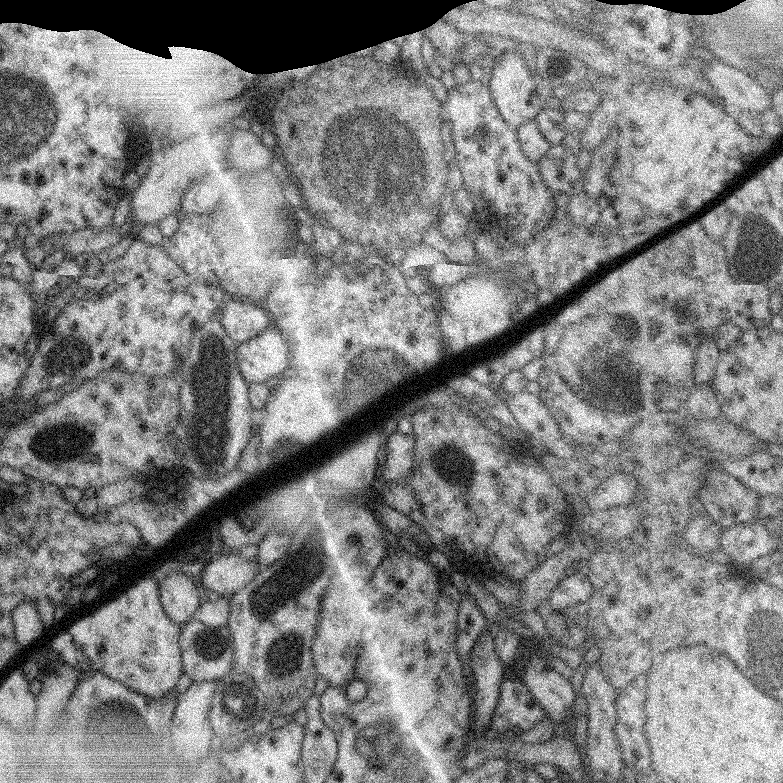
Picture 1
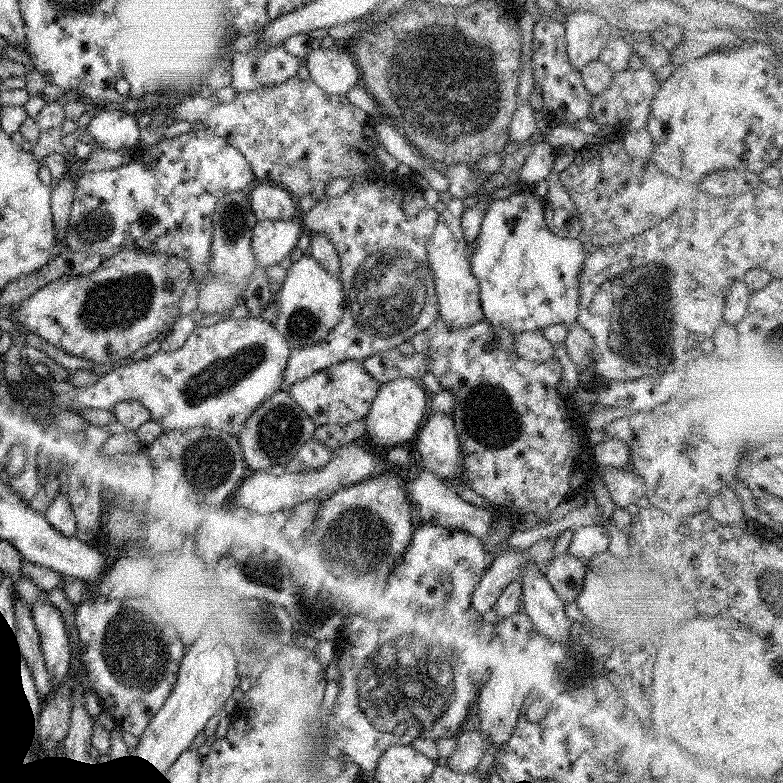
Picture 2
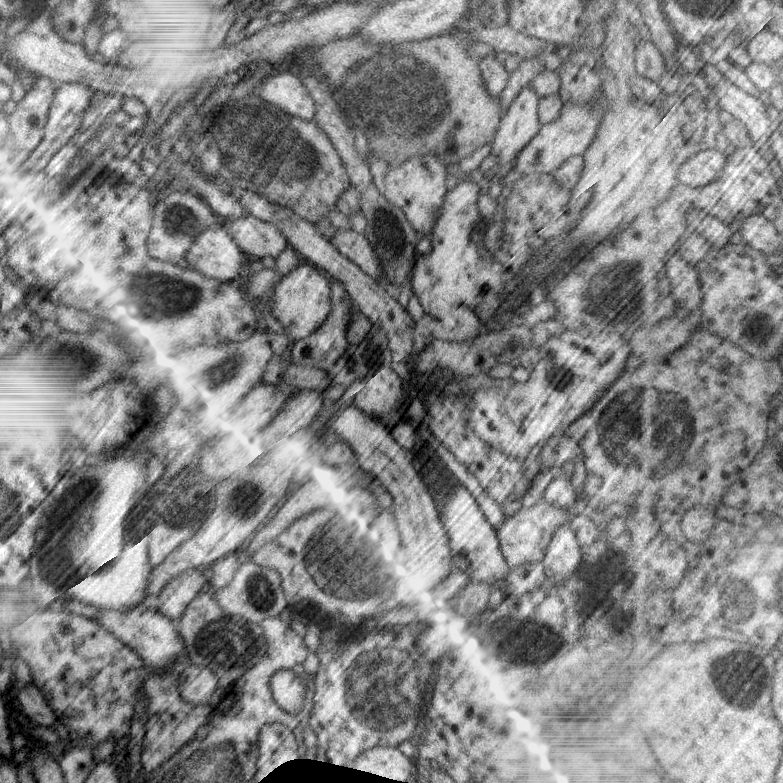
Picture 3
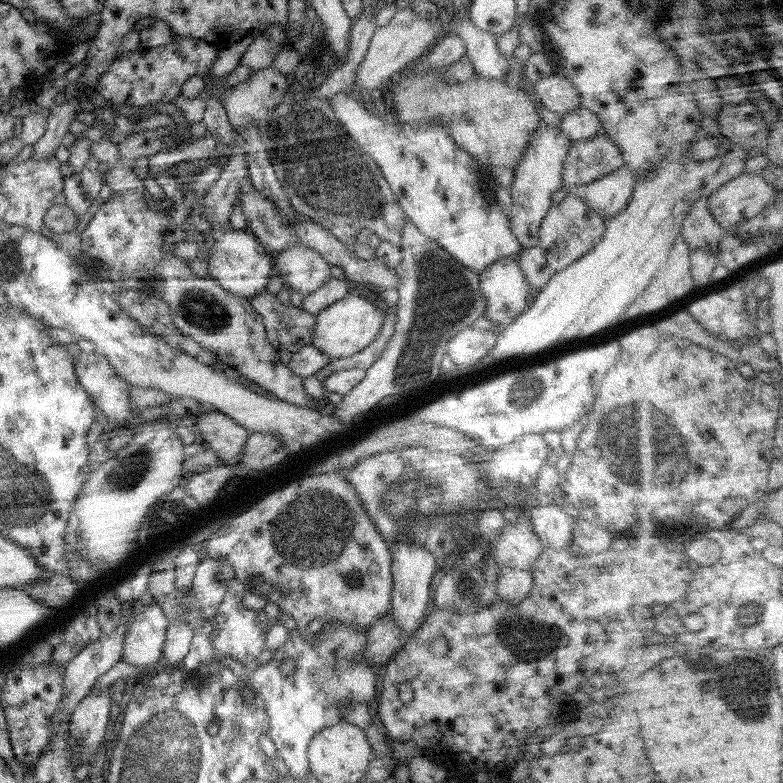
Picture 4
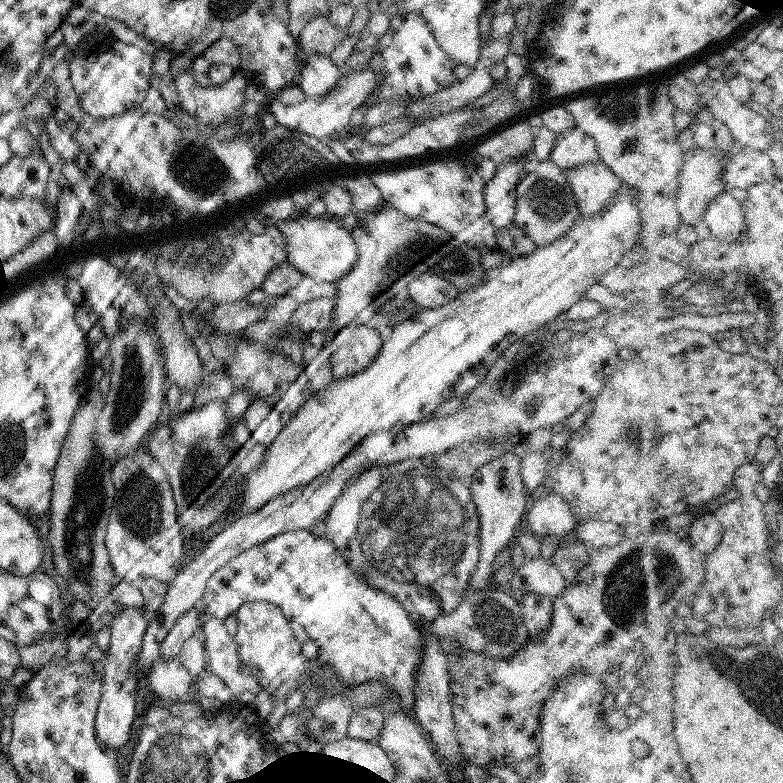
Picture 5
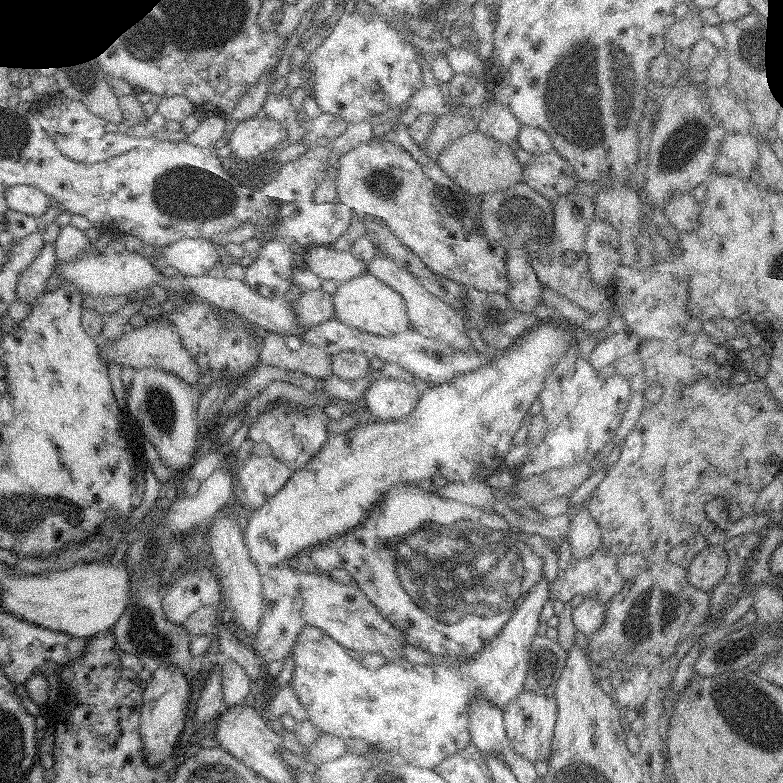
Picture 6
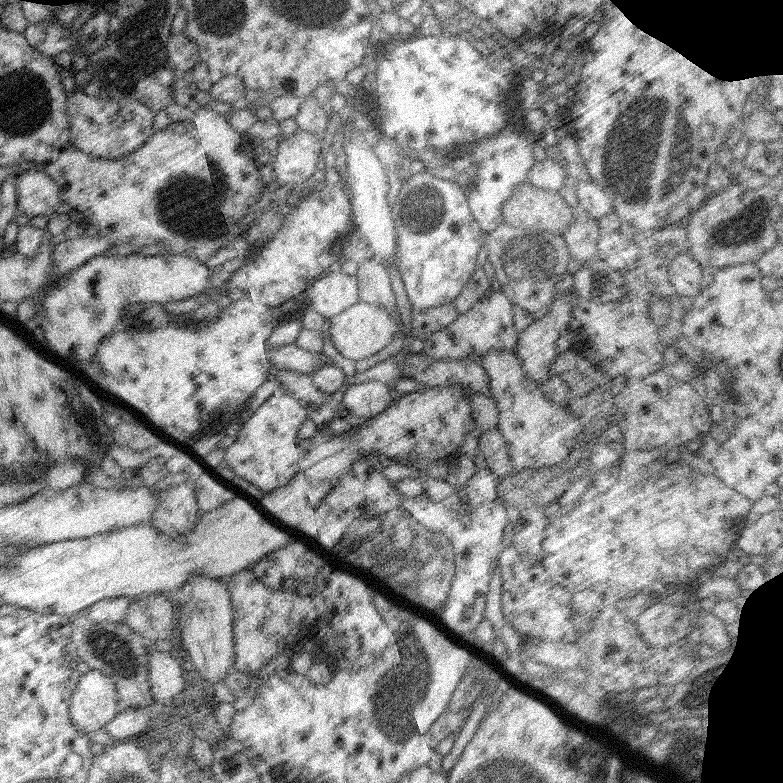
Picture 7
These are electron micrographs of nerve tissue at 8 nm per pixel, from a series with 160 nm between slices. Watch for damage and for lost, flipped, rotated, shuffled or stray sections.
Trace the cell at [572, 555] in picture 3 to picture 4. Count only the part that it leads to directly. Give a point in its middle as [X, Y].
[553, 527]

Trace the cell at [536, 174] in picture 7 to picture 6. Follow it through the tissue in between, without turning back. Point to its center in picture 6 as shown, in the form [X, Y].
[495, 121]

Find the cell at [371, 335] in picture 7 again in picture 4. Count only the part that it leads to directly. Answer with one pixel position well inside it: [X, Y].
[347, 328]

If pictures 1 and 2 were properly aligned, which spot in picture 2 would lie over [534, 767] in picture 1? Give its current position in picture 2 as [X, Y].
[554, 720]

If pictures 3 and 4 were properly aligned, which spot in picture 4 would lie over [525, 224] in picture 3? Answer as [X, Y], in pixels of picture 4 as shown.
[576, 240]

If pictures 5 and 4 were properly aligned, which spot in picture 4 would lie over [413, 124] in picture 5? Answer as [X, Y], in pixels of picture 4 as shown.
[423, 100]

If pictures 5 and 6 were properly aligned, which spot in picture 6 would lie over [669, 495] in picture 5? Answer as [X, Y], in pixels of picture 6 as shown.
[682, 527]

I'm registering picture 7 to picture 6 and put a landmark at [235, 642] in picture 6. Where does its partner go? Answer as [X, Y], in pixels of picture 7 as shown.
[180, 653]

